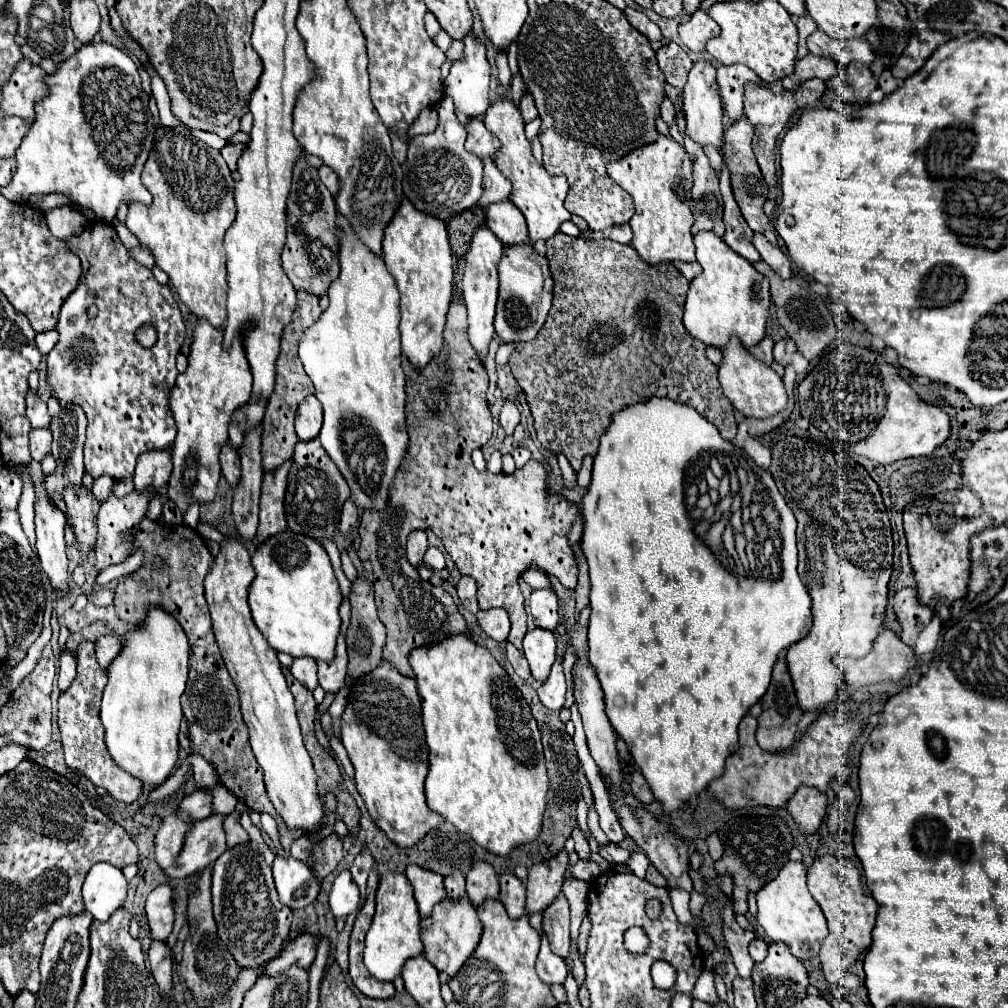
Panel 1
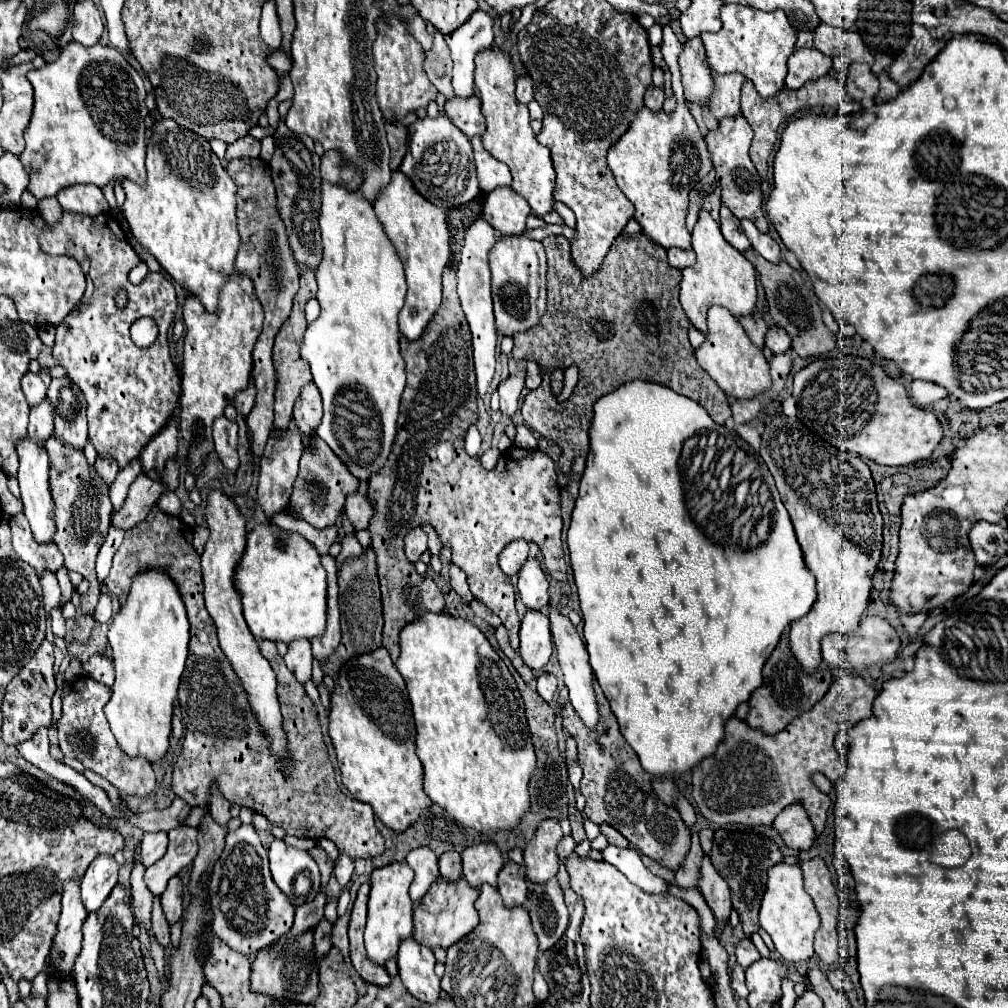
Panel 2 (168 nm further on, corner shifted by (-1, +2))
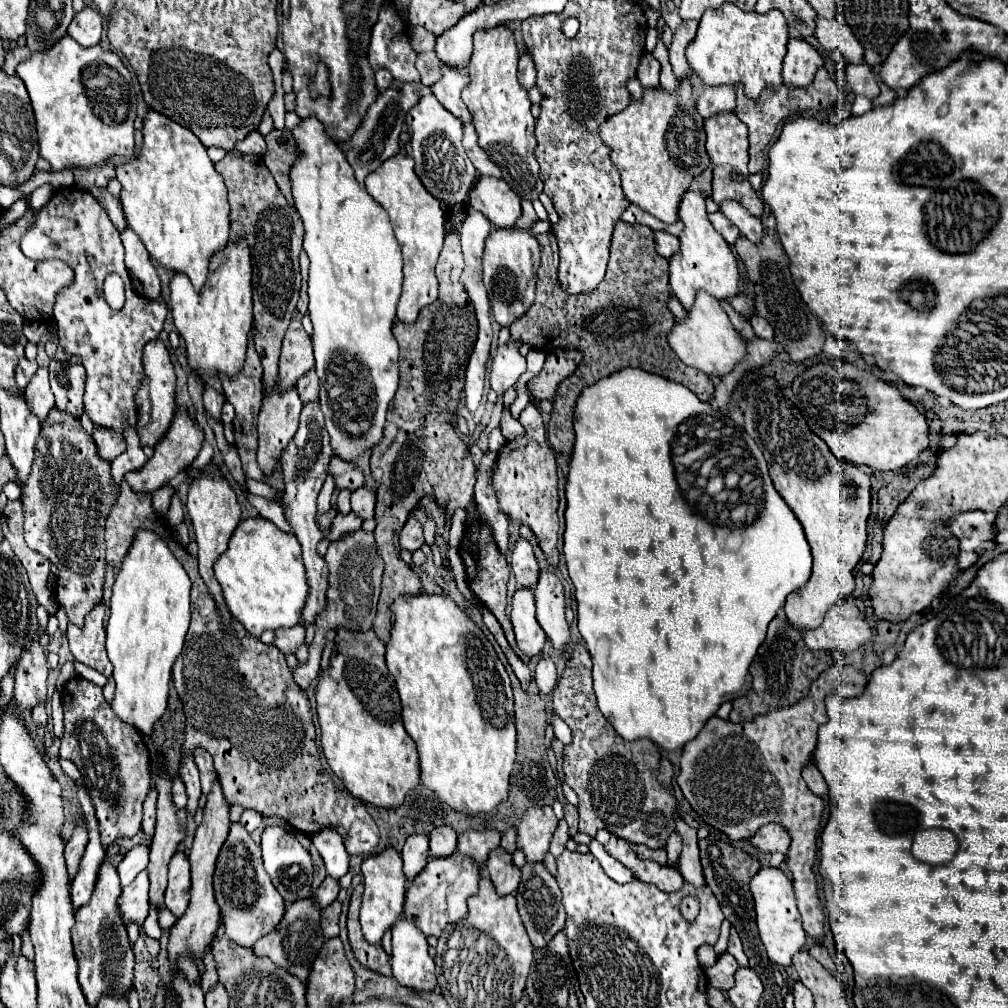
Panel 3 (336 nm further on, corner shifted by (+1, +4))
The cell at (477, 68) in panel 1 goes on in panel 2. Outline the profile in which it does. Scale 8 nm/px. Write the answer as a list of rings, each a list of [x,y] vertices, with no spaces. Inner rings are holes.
[[[476,10],[458,30],[446,36],[446,44],[450,46],[454,72],[452,72],[452,88],[458,98],[470,98],[476,94],[474,90],[474,58],[480,50],[492,46],[492,16],[488,12]]]

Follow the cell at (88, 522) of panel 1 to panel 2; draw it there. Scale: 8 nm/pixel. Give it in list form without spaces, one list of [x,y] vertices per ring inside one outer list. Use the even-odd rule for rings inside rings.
[[[54,436],[48,438],[44,446],[50,456],[50,486],[52,486],[52,498],[56,502],[54,544],[60,548],[66,568],[80,572],[90,582],[90,590],[82,596],[82,612],[92,614],[100,594],[94,562],[96,562],[100,546],[106,540],[106,534],[110,528],[110,514],[112,514],[108,486],[102,482],[96,470],[86,464],[82,450],[74,450],[72,446],[60,442]]]

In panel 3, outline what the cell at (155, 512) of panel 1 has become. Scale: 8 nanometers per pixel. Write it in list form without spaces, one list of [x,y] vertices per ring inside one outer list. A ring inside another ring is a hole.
[[[174,494],[172,496],[172,500],[170,500],[170,510],[168,510],[168,514],[166,514],[166,522],[174,528],[176,524],[180,524],[184,520],[184,512],[182,512],[182,502],[180,502],[180,498]]]

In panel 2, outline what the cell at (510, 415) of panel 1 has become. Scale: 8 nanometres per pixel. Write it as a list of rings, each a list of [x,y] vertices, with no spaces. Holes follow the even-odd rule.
[[[520,372],[520,374],[510,376],[508,380],[500,382],[500,386],[498,386],[498,392],[500,392],[500,412],[504,416],[508,416],[508,418],[518,410],[518,398],[520,398],[520,392],[524,388],[524,378],[526,378],[526,374]]]

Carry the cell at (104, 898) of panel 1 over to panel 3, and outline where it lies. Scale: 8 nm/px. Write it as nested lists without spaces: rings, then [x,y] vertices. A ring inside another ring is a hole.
[[[76,780],[76,790],[78,790],[78,800],[80,800],[80,806],[82,806],[82,814],[86,816],[86,826],[88,826],[88,844],[86,844],[86,852],[80,860],[80,866],[78,866],[78,874],[74,876],[72,884],[70,884],[70,892],[72,892],[72,902],[74,902],[74,908],[80,908],[84,906],[90,896],[92,896],[92,890],[94,890],[94,884],[96,884],[96,876],[98,876],[98,868],[106,856],[102,844],[100,844],[100,834],[98,834],[98,822],[96,822],[96,816],[94,816],[94,806],[90,802],[90,798],[86,796],[82,782]]]

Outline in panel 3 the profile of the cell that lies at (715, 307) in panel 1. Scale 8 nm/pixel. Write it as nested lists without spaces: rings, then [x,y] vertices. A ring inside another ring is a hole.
[[[686,190],[678,204],[678,218],[684,222],[684,230],[678,234],[680,250],[668,258],[670,288],[674,296],[688,310],[694,304],[696,290],[706,290],[716,300],[728,300],[738,294],[738,264],[728,242],[714,230],[708,220],[704,198],[698,190]]]

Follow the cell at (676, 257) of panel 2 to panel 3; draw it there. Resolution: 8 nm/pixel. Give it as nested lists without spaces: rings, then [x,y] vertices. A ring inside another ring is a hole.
[[[664,230],[654,232],[654,242],[656,242],[656,252],[664,258],[670,258],[672,254],[678,252],[678,238]]]

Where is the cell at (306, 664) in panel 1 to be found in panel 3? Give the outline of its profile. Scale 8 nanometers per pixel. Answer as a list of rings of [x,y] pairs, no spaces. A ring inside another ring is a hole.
[[[292,626],[292,628],[278,628],[274,632],[274,646],[282,652],[282,654],[294,654],[298,650],[300,644],[304,644],[304,628],[302,626]]]

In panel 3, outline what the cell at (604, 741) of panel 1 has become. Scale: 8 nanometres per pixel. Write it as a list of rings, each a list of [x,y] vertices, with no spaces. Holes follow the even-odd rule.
[[[540,570],[538,584],[534,586],[536,618],[546,636],[558,652],[562,652],[570,640],[568,622],[564,618],[564,590],[562,582],[550,570]]]

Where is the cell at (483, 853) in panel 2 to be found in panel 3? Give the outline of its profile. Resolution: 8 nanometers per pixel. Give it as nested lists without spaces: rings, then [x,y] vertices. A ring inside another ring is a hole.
[[[466,830],[458,836],[456,850],[476,860],[480,866],[484,866],[488,852],[500,846],[500,832],[498,830]]]

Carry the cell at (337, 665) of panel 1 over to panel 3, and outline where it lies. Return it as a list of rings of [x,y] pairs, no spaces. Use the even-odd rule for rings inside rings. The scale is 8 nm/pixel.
[[[304,404],[300,414],[300,428],[296,436],[290,440],[288,448],[284,448],[282,454],[282,470],[284,470],[284,512],[288,524],[294,528],[294,534],[302,546],[302,560],[308,576],[308,606],[304,606],[304,622],[314,624],[316,614],[324,610],[326,606],[326,588],[328,588],[328,566],[322,556],[316,552],[316,544],[324,538],[324,532],[318,530],[314,516],[316,516],[316,496],[324,484],[326,472],[328,472],[328,460],[332,458],[332,446],[328,440],[328,432],[324,428],[324,414],[320,410],[320,404]]]

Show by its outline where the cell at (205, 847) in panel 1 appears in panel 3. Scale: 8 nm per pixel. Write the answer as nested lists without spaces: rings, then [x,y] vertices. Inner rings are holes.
[[[140,872],[136,876],[136,880],[130,886],[122,888],[122,896],[118,900],[118,910],[120,910],[120,918],[124,920],[124,926],[128,926],[130,922],[138,924],[142,928],[142,922],[148,916],[148,872]]]

